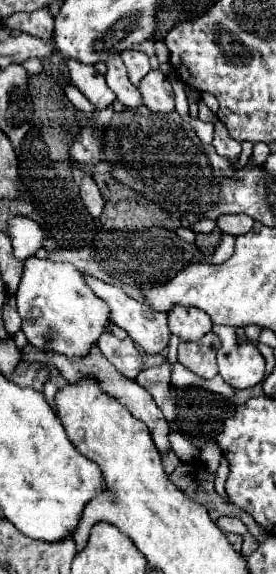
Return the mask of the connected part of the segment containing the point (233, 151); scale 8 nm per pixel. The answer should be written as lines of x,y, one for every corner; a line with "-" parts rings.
214,121
214,143
212,143
218,151
218,155
224,155
228,159
236,159
240,155
240,143
234,141
228,131
226,131
226,125
220,123
220,121

